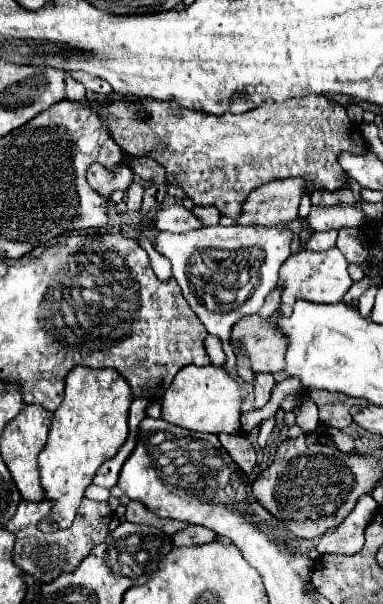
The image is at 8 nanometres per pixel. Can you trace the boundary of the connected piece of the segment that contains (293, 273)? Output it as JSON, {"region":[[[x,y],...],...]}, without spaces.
{"region":[[[329,248],[325,252],[301,250],[293,254],[289,260],[285,260],[279,272],[279,282],[277,282],[277,288],[281,290],[281,304],[279,304],[281,310],[279,312],[283,316],[289,316],[293,312],[295,300],[309,300],[315,304],[339,302],[351,286],[351,276],[347,272],[347,266],[349,262],[339,252],[339,248]]]}

